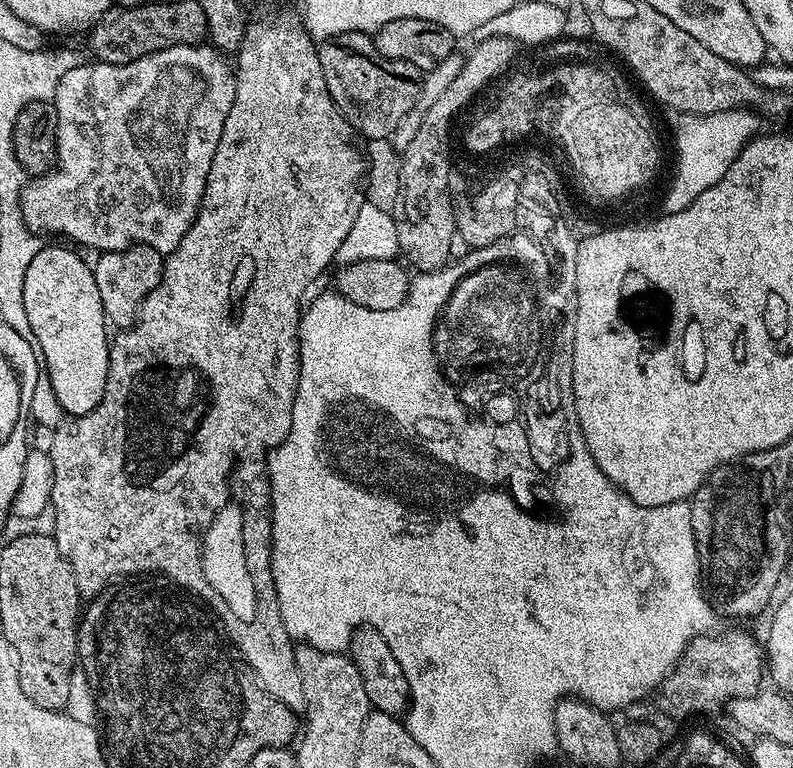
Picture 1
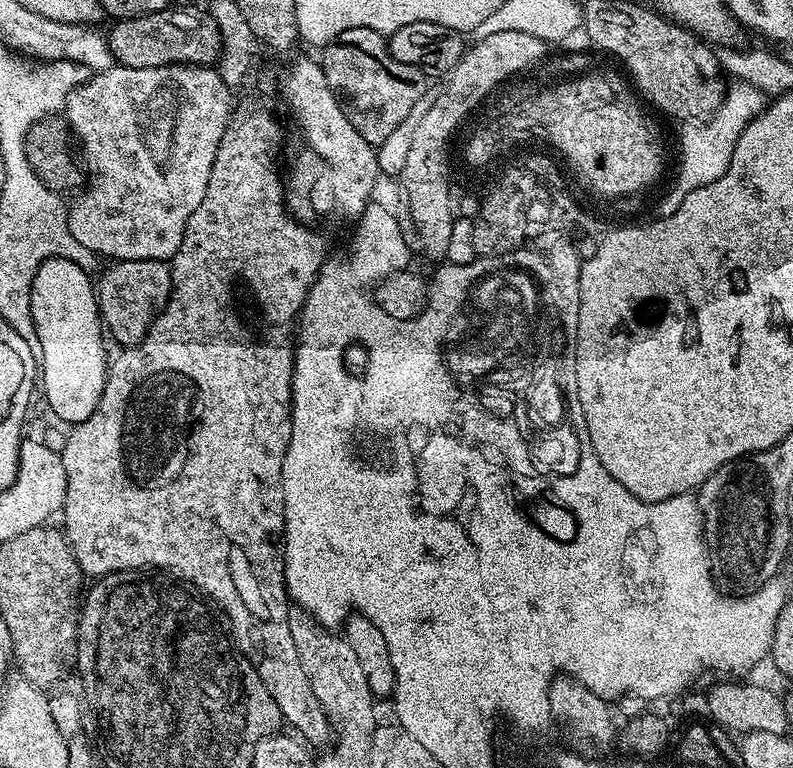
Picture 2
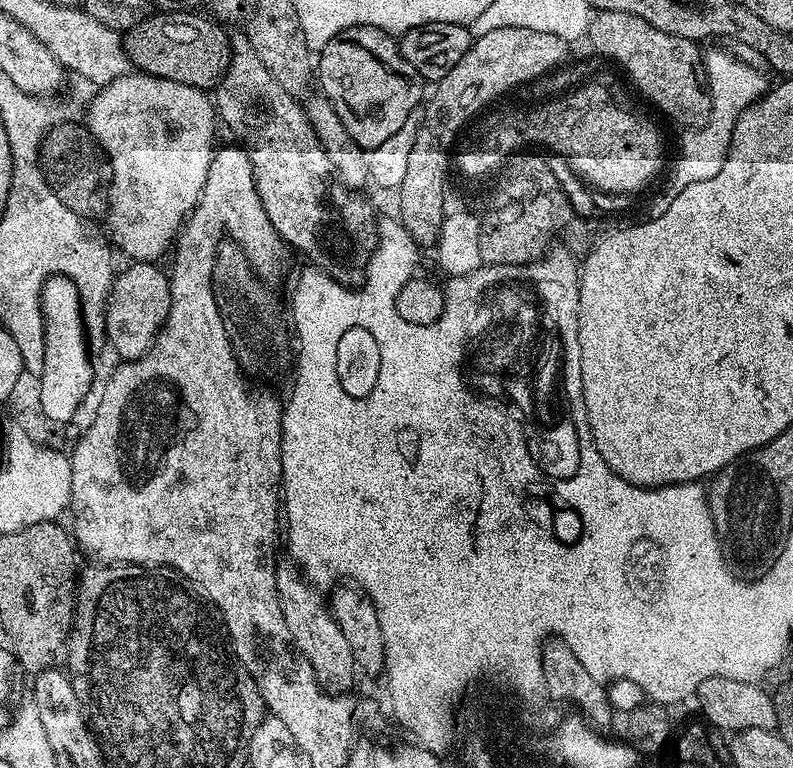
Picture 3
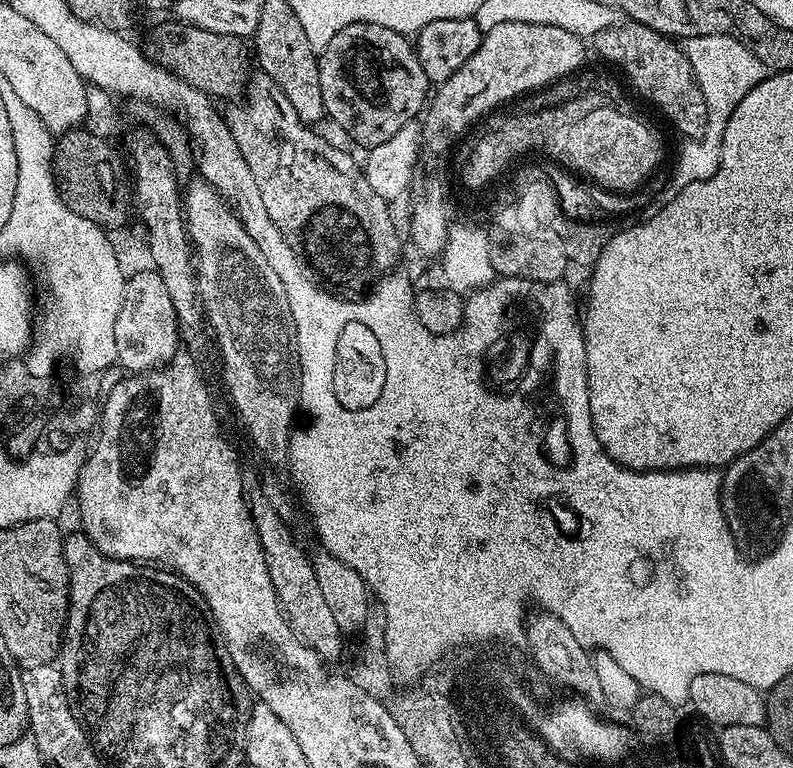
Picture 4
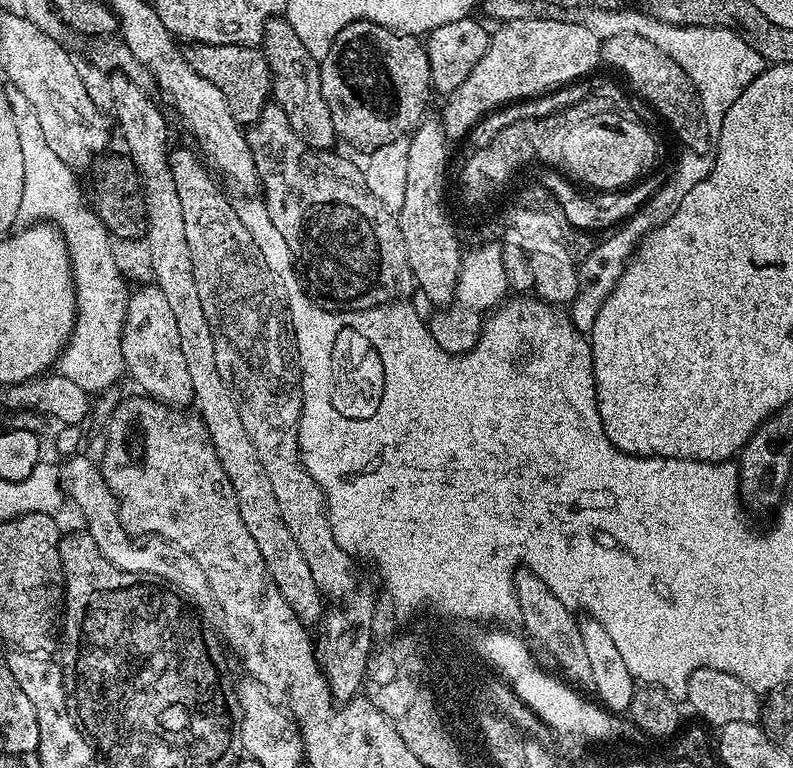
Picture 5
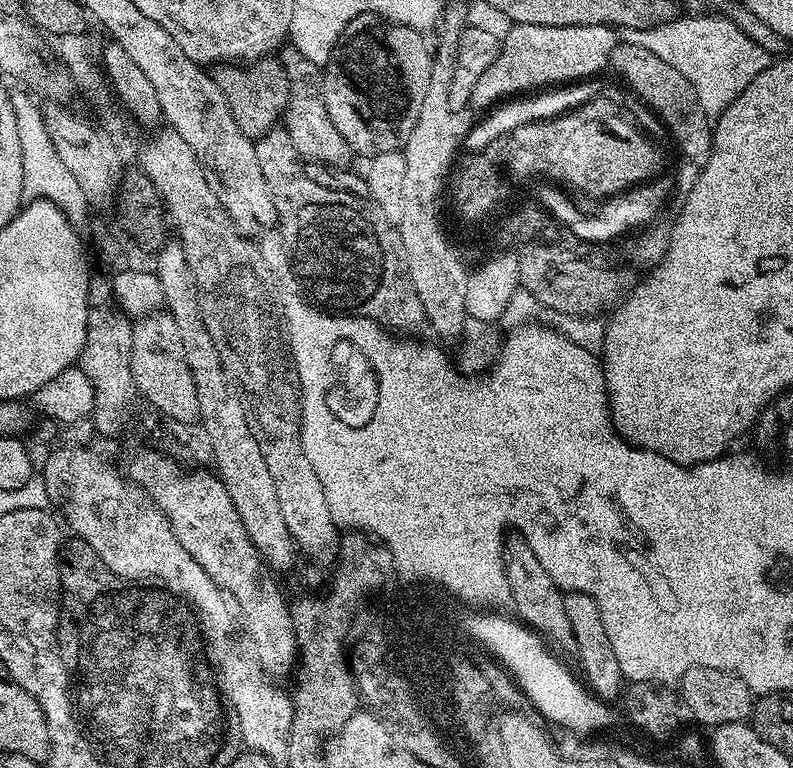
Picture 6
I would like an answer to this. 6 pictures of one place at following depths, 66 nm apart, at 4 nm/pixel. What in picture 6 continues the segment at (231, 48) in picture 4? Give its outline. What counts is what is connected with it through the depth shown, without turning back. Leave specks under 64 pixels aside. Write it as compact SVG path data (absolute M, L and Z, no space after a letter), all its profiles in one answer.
M265 58L247 66L220 66L215 69L214 77L224 91L234 121L238 122L246 138L260 140L271 128L281 123L290 98L290 82L286 79L286 70L280 65L279 59Z

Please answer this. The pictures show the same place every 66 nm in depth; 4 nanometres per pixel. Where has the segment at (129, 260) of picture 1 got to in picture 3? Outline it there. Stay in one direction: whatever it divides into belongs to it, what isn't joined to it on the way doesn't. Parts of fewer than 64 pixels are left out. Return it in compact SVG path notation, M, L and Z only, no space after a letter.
M132 262L129 268L115 277L111 296L108 299L105 330L107 343L112 343L111 351L121 361L137 360L156 340L156 335L164 327L172 305L170 276L152 262Z

